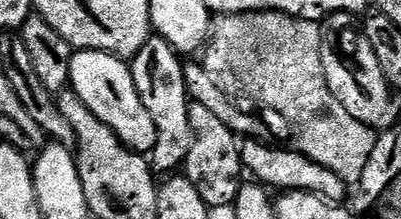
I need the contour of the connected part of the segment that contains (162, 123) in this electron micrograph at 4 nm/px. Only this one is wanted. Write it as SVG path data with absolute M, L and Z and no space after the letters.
M152 36L145 40L145 44L141 44L141 48L135 53L135 57L130 59L129 65L131 67L131 75L133 76L133 84L137 84L137 92L145 104L145 108L149 108L149 116L153 116L153 124L157 128L157 140L149 155L150 165L156 171L178 171L175 169L178 166L180 169L187 161L187 153L191 147L192 135L191 125L189 124L189 95L185 72L183 71L185 65L184 59L163 38Z

